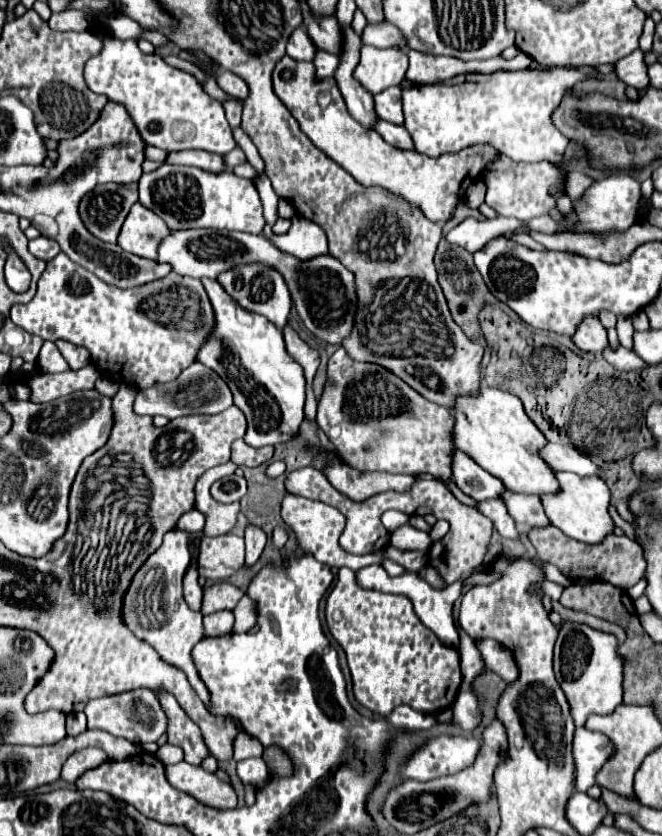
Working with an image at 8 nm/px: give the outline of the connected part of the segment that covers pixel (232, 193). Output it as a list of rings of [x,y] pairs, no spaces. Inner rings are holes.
[[[163,163],[157,171],[143,173],[139,179],[139,203],[153,209],[169,229],[233,229],[247,233],[263,231],[263,207],[251,179],[237,177],[233,171],[209,173],[197,167]]]

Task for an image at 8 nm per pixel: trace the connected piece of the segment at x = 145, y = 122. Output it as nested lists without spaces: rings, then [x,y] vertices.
[[[105,37],[103,39],[103,49],[99,55],[91,57],[85,63],[85,83],[93,93],[105,95],[113,103],[121,103],[127,111],[133,123],[137,125],[137,131],[141,133],[141,139],[145,145],[161,147],[165,151],[181,151],[181,149],[203,149],[209,153],[225,155],[229,153],[237,143],[233,139],[231,127],[225,119],[223,105],[215,99],[211,99],[197,79],[177,67],[167,65],[157,53],[155,55],[143,55],[141,49],[137,47],[137,41],[133,39],[115,39],[115,37]]]

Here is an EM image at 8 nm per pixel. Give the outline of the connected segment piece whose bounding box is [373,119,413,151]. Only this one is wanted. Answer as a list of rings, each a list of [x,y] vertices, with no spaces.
[[[377,119],[377,125],[373,125],[373,129],[393,147],[397,149],[413,149],[413,141],[411,141],[411,135],[407,133],[407,129],[403,125],[393,125],[389,121],[383,121],[383,119]]]

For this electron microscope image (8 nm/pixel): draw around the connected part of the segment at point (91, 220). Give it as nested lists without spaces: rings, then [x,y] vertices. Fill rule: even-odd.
[[[105,183],[83,197],[79,213],[89,233],[105,243],[117,243],[117,235],[133,203],[137,203],[137,183]]]

